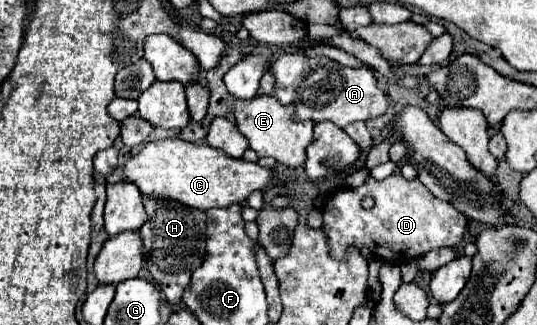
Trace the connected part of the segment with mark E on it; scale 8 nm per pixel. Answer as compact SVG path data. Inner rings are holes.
M256 96L252 100L236 100L234 116L238 130L248 138L250 148L260 156L272 156L288 168L304 166L306 146L312 142L312 122L292 122L294 108L282 106L274 96Z

